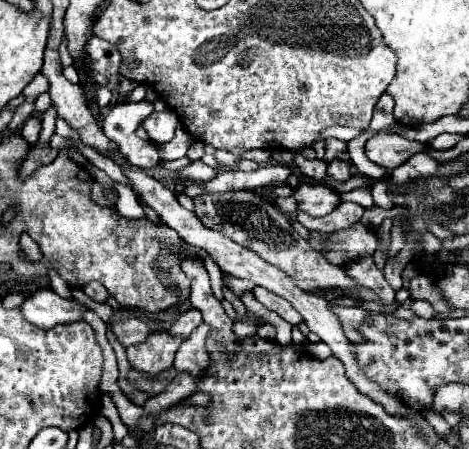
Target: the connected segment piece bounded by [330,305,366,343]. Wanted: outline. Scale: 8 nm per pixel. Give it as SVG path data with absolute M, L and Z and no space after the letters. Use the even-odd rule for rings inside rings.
M332 305L330 311L334 311L334 315L338 315L338 321L342 323L348 339L352 343L356 343L360 339L358 335L358 327L366 317L366 311L362 307L344 307L344 305Z

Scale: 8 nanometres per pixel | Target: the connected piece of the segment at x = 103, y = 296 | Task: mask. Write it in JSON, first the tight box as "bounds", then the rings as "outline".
{"bounds":[84,283,110,303],"outline":[[[88,283],[88,285],[84,287],[84,293],[86,293],[90,299],[98,301],[98,303],[104,303],[104,301],[110,297],[108,291],[106,291],[106,287],[102,287],[100,283]]]}

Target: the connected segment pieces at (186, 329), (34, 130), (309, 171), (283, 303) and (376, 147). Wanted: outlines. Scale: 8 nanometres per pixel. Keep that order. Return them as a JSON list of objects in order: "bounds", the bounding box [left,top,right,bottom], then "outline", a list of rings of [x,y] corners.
[{"bounds":[170,309,202,337],"outline":[[[190,309],[188,313],[182,313],[180,319],[170,327],[172,335],[182,335],[182,337],[190,337],[190,333],[202,323],[202,313],[198,309]]]},{"bounds":[20,115,42,145],"outline":[[[32,115],[32,117],[22,125],[20,135],[22,135],[30,145],[34,145],[34,143],[38,143],[40,131],[42,131],[42,119],[36,117],[36,115]]]},{"bounds":[294,155,328,181],"outline":[[[296,155],[294,165],[310,181],[322,181],[326,177],[326,167],[328,165],[324,161],[320,161],[320,159],[306,159],[302,155]]]},{"bounds":[252,286,304,326],"outline":[[[255,286],[252,292],[266,308],[276,312],[291,325],[296,326],[304,322],[302,316],[284,298],[260,286]]]},{"bounds":[366,135,426,175],"outline":[[[372,135],[366,141],[366,157],[376,165],[386,169],[386,175],[406,163],[414,153],[424,151],[426,145],[418,141],[408,141],[402,135]]]}]

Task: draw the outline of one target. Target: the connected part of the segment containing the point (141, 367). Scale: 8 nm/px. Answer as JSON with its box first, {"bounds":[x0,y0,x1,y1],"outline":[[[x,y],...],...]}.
{"bounds":[126,331,184,375],"outline":[[[154,331],[154,335],[150,335],[150,339],[146,339],[146,343],[126,349],[130,367],[136,371],[150,373],[150,375],[170,369],[176,349],[182,341],[184,339],[172,337],[168,331]]]}

